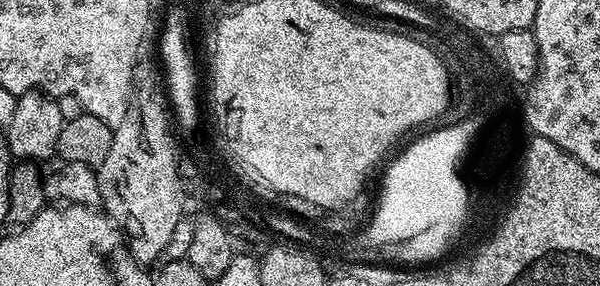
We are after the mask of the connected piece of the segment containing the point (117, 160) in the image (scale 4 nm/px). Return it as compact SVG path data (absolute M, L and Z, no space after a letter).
M145 60L133 62L131 88L121 119L113 131L111 151L107 151L107 159L103 159L96 170L104 212L121 230L127 245L129 241L127 249L133 260L149 267L156 257L164 254L171 231L175 231L186 213L185 189L177 174L174 126L171 124L171 106L162 66L156 60Z

